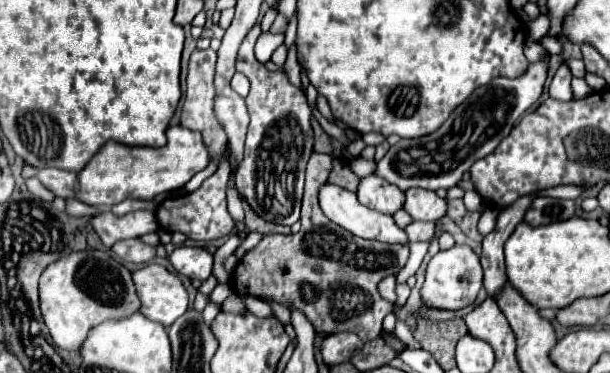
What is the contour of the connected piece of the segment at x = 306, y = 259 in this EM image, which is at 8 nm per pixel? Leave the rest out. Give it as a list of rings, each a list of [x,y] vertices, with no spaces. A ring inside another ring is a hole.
[[[312,154],[306,170],[302,200],[302,230],[288,236],[264,236],[236,264],[232,286],[238,294],[254,296],[264,302],[278,302],[288,308],[296,306],[318,332],[354,332],[362,340],[374,340],[382,332],[384,316],[392,312],[392,304],[380,298],[376,286],[384,276],[404,268],[408,260],[408,246],[368,242],[330,222],[318,204],[318,190],[322,182],[326,182],[330,168],[330,156]]]

